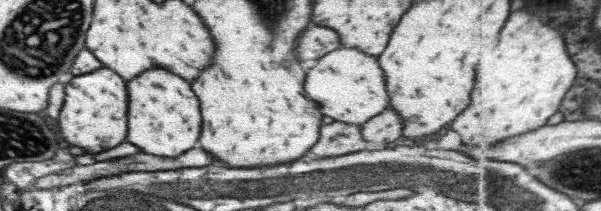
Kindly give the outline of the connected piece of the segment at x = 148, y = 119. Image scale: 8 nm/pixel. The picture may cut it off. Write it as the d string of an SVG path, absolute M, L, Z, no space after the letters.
M152 68L137 74L125 84L127 92L127 142L134 144L141 153L160 157L176 157L189 148L197 146L200 135L201 115L199 102L187 84L180 76L166 71L164 68Z

